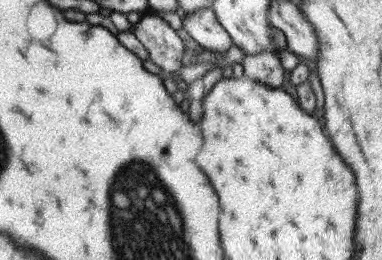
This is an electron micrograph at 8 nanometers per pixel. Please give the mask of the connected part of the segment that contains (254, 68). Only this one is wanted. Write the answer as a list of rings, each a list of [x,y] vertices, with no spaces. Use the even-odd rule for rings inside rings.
[[[275,51],[246,55],[242,60],[244,74],[255,82],[281,88],[285,69]]]

